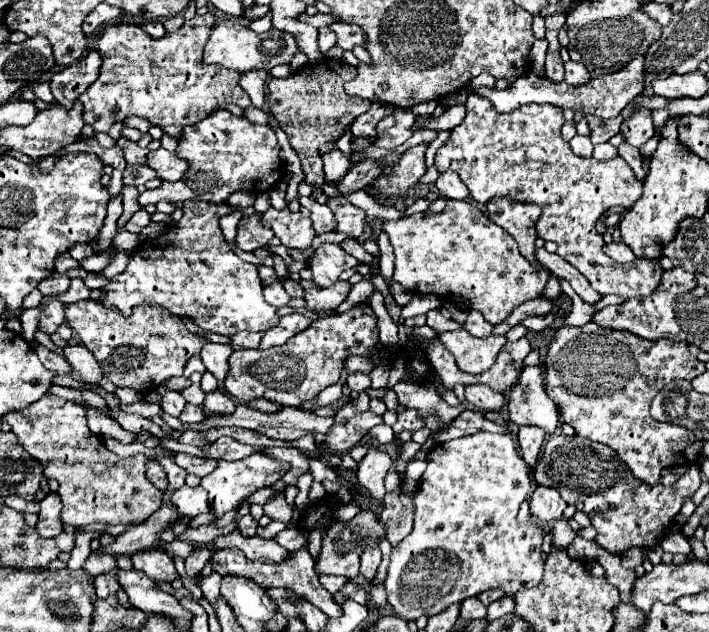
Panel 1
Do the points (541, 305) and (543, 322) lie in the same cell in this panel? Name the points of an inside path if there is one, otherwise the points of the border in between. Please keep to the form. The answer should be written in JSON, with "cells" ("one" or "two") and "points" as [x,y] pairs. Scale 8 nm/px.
{"cells":"two","points":[[522,323],[524,319],[527,319],[527,316],[542,316],[549,314],[549,312],[552,312]]}

